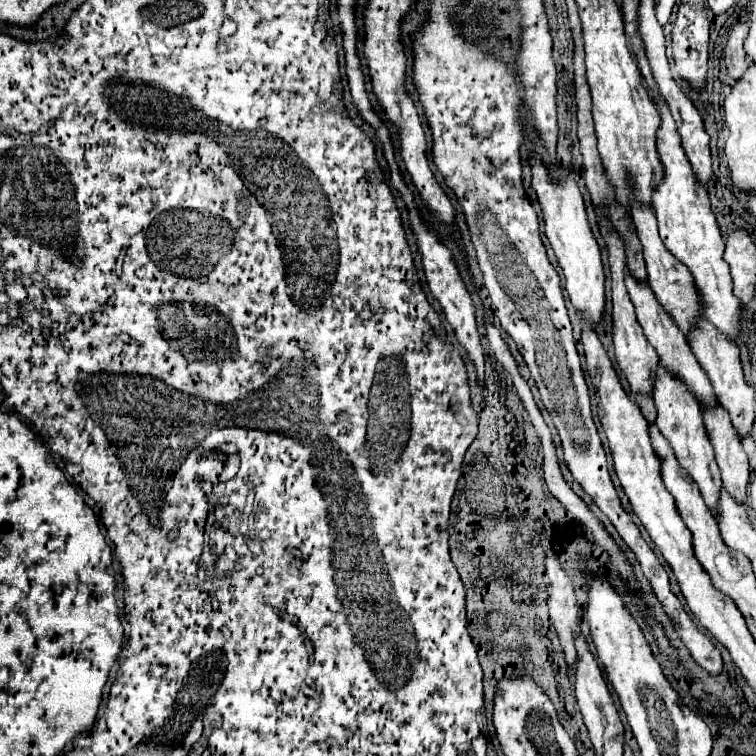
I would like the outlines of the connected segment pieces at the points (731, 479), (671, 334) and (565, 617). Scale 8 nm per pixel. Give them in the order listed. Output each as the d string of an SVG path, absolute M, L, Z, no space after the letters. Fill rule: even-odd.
M716 404L716 410L708 410L708 414L704 414L704 426L716 452L716 462L720 466L724 488L732 494L732 498L744 504L750 466L740 434L736 434L736 428L732 426L724 410L720 410L720 404Z
M626 268L624 272L626 272L624 278L626 278L626 288L628 288L628 294L630 294L630 300L632 300L632 304L636 306L638 322L640 322L640 326L644 328L644 334L646 334L648 342L656 348L656 352L658 352L658 356L660 356L660 362L662 362L670 372L674 372L686 386L690 386L690 388L694 390L694 394L698 396L702 408L714 406L714 404L716 404L716 396L712 394L712 386L710 386L710 382L708 382L708 374L704 374L702 366L698 364L696 356L692 354L692 350L690 350L690 346L688 346L688 342L686 342L686 338L684 338L684 334L680 334L680 328L676 326L676 322L672 322L672 314L668 314L668 312L660 306L658 298L652 294L650 286L640 286L640 282L636 282L636 278L632 278L632 274L628 274L628 268Z
M554 554L546 556L546 574L550 578L550 588L552 588L550 590L550 600L548 600L550 620L552 620L554 628L558 630L560 644L564 648L566 662L568 662L568 668L570 668L568 676L570 676L570 682L574 684L574 660L576 660L574 634L580 632L578 604L576 604L574 588L572 588L570 578L562 570L562 566L558 564Z

